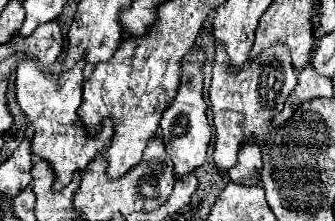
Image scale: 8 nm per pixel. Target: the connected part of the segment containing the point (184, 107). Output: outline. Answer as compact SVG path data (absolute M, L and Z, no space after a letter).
M194 48L184 60L182 60L182 84L178 88L178 94L174 102L166 108L160 120L162 128L162 138L166 140L166 154L174 162L174 176L180 180L182 176L194 172L198 166L204 164L206 160L206 150L210 144L210 126L206 118L206 102L202 96L202 62L204 62L204 50Z

